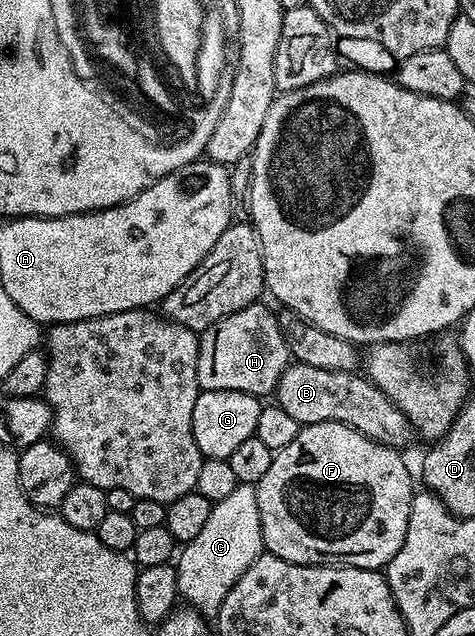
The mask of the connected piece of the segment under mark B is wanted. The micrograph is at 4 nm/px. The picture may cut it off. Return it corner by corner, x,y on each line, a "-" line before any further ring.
295,361
285,369
285,373
281,373
273,399
301,425
325,421
349,425
365,437
396,449
403,449
413,439
413,428
405,413
401,413
401,409
397,409
397,405
393,405
393,401
389,401
389,397
385,397
385,393
381,393
381,389
377,389
363,373
313,369
313,365

